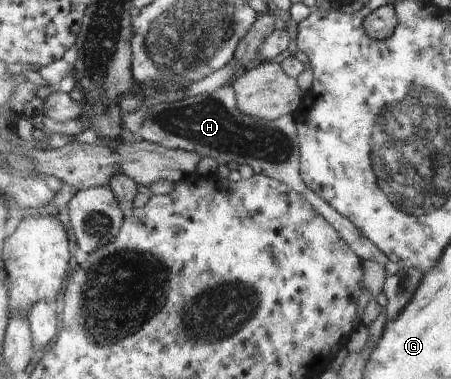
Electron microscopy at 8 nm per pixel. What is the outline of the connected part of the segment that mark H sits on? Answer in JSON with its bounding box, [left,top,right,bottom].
[141,84,389,265]

